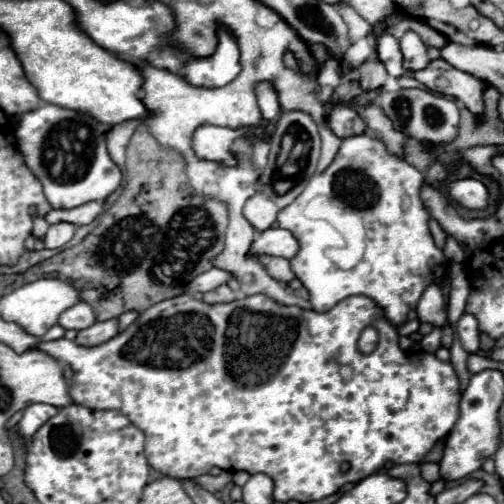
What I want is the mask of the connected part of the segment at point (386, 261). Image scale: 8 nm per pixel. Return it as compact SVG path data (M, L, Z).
M354 135L342 141L332 165L314 175L306 189L278 213L278 225L290 229L300 241L300 251L290 265L302 285L310 291L314 311L330 311L338 301L350 295L366 295L386 311L386 317L394 325L400 325L408 319L424 289L430 283L442 283L448 259L442 249L434 245L428 227L430 215L420 199L422 183L424 175L404 159L390 155L378 139Z

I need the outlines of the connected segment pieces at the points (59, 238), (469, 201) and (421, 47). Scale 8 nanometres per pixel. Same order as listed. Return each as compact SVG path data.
M60 221L60 223L50 225L50 229L48 229L46 237L44 237L46 249L58 249L58 247L66 245L72 239L74 231L76 231L76 225L68 223L68 221Z
M466 177L466 179L456 179L447 183L447 194L455 203L460 203L462 207L470 209L470 211L482 211L488 207L488 199L490 199L490 191L486 187L484 181L474 179L474 177Z
M412 31L404 33L404 37L400 37L400 47L404 53L404 65L408 69L418 71L430 63L428 53L426 53L426 45L418 33L412 33Z

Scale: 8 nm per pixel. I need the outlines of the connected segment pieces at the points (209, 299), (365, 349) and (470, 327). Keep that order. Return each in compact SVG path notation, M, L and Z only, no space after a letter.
M220 285L218 289L204 293L202 299L204 299L206 303L228 303L228 301L234 301L236 297L234 297L234 291L232 291L228 285Z
M368 327L362 331L362 335L358 339L358 349L364 355L368 355L368 353L372 353L372 349L376 349L376 343L378 343L378 333L376 333L376 329Z
M464 313L460 321L456 323L456 333L462 343L462 347L468 353L476 353L480 349L480 331L478 331L478 321L470 313Z

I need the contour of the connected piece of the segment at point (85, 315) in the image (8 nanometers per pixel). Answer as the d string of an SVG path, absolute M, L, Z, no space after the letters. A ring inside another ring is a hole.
M78 301L76 305L72 305L72 309L60 313L60 321L58 321L58 325L62 325L64 329L76 329L76 331L90 327L92 323L96 323L96 317L86 301Z

